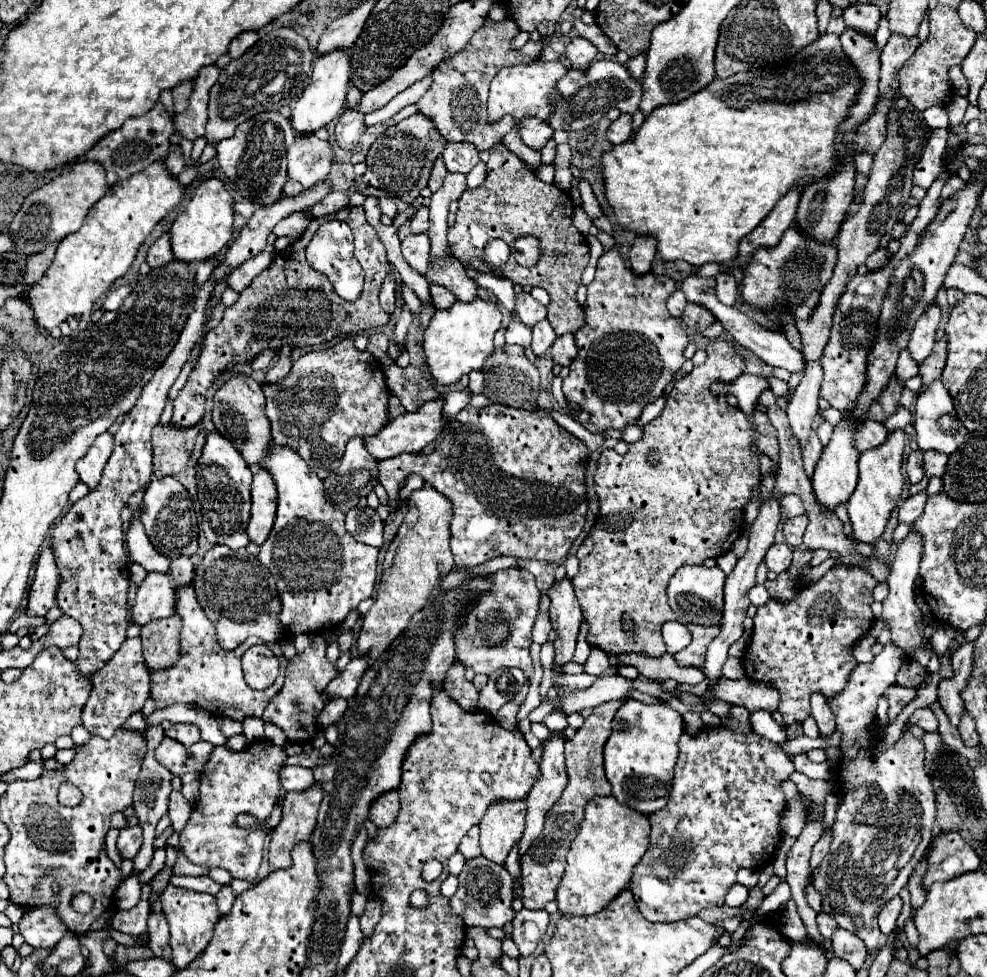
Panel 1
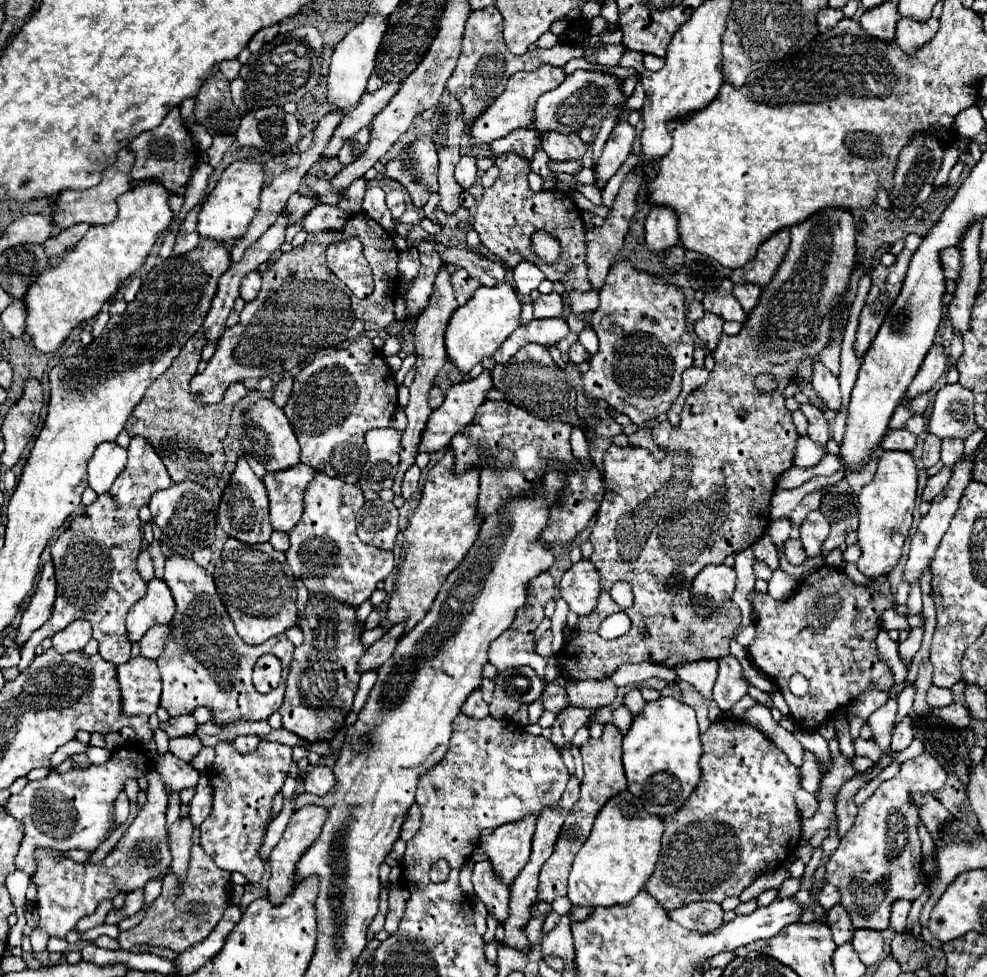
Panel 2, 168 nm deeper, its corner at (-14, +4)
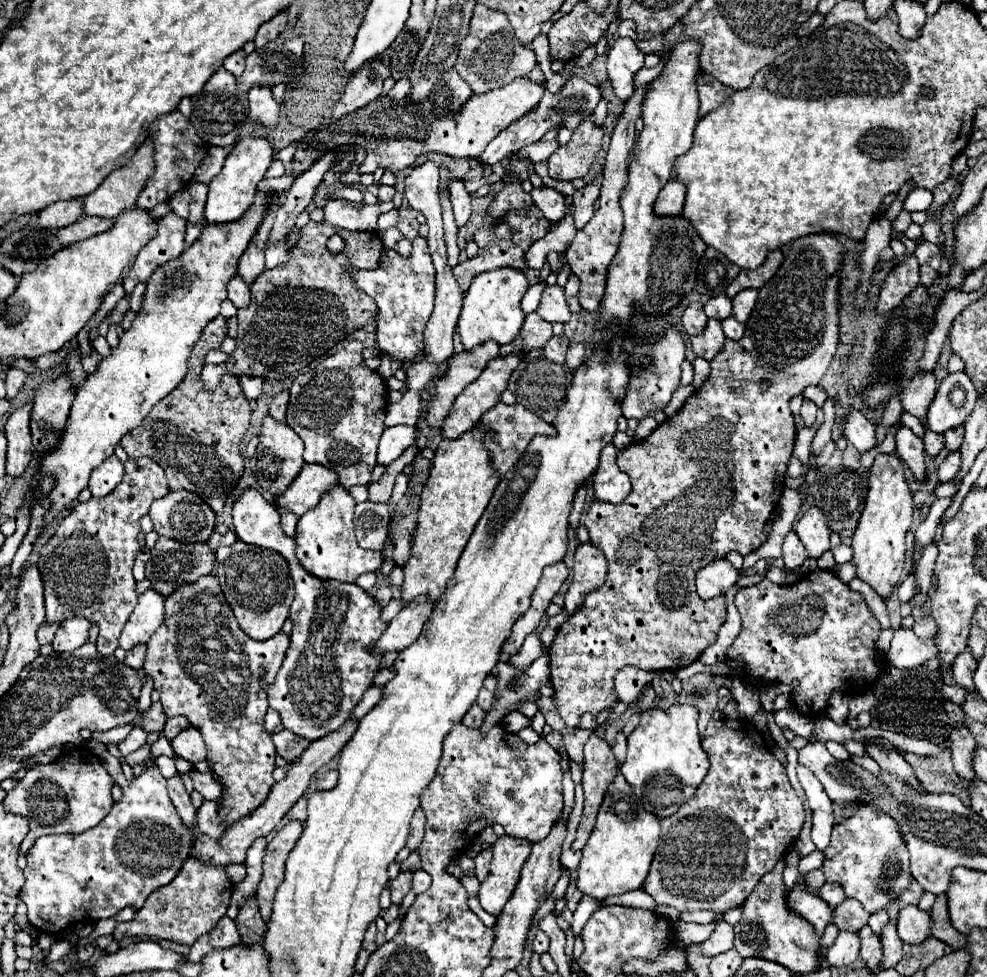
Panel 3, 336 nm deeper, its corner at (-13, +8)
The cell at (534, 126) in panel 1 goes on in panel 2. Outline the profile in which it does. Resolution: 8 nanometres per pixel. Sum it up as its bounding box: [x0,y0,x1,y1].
[542,132,586,162]

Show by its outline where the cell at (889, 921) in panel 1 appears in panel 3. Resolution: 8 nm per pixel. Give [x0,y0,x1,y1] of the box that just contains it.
[897,906,931,944]

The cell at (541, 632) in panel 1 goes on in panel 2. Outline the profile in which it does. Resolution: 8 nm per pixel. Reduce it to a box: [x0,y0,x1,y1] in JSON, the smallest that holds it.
[536,630,554,658]

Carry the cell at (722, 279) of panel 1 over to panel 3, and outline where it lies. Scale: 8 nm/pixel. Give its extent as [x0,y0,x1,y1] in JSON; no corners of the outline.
[733,288,757,322]

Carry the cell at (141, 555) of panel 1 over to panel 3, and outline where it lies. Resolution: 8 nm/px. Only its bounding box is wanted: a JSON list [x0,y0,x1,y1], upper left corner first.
[143,574,289,826]

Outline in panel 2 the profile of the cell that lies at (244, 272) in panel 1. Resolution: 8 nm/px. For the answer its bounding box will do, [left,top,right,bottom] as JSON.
[240,272,260,302]

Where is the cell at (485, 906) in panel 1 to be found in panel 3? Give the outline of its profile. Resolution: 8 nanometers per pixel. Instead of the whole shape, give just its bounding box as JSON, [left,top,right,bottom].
[475,850,491,882]

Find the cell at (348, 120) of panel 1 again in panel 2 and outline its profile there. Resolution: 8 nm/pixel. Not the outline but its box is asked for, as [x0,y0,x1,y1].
[338,128,370,166]

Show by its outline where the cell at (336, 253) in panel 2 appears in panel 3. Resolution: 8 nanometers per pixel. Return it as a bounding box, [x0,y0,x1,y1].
[345,236,435,360]

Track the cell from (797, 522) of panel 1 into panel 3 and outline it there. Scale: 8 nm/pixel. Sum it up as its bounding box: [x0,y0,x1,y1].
[795,506,831,558]

